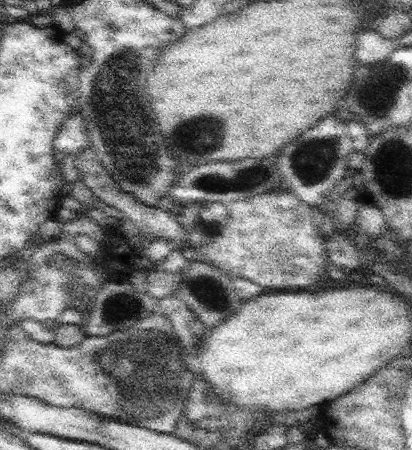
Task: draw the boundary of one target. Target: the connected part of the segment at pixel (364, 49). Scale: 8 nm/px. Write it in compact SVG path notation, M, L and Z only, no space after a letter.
M371 25L359 34L357 40L357 60L363 66L381 65L387 61L391 53L396 50L395 41L381 36L376 28Z

